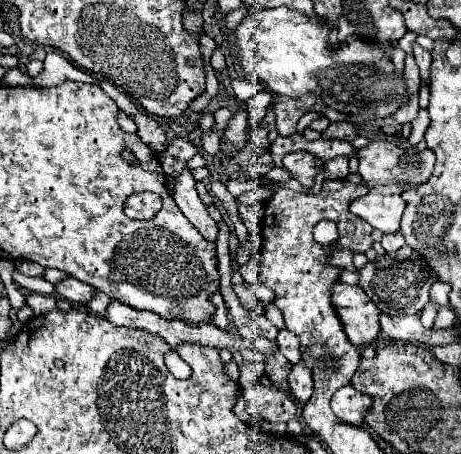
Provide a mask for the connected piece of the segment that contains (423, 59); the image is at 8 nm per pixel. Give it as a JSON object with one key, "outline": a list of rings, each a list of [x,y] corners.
{"outline":[[[415,43],[413,55],[415,55],[415,61],[417,61],[419,69],[421,69],[421,81],[429,83],[429,67],[431,67],[431,61],[433,61],[433,59],[431,59],[431,53],[425,51],[425,49],[421,49],[421,47]]]}

